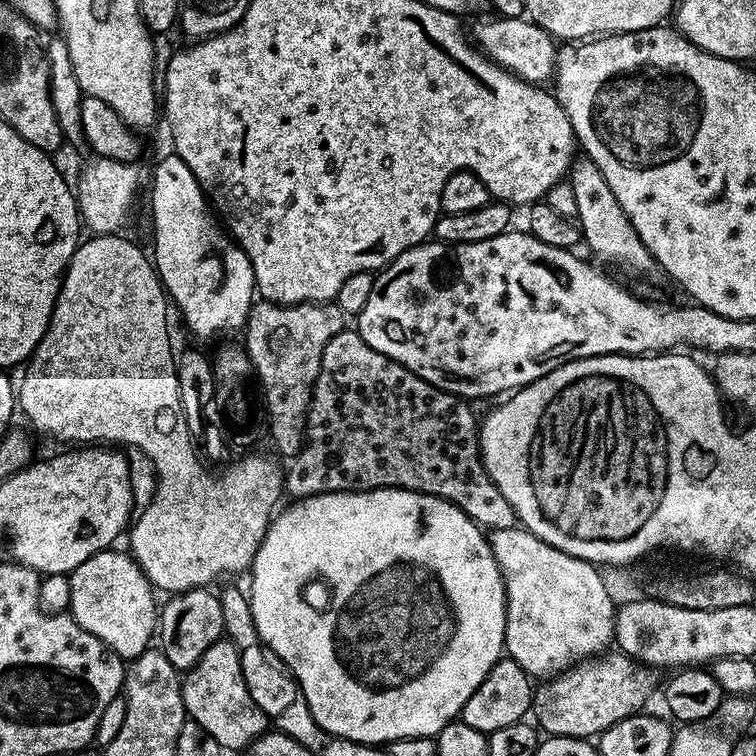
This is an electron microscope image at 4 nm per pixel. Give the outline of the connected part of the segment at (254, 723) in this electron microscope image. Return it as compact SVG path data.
M227 638L216 640L214 646L210 646L210 650L202 654L202 658L198 658L196 665L183 673L180 690L187 719L202 726L202 730L206 730L206 734L213 736L221 748L229 753L236 752L239 748L247 749L259 736L269 731L270 721L262 714L262 710L258 710L258 702L250 698L250 690L246 690L246 678L242 678L240 651Z

